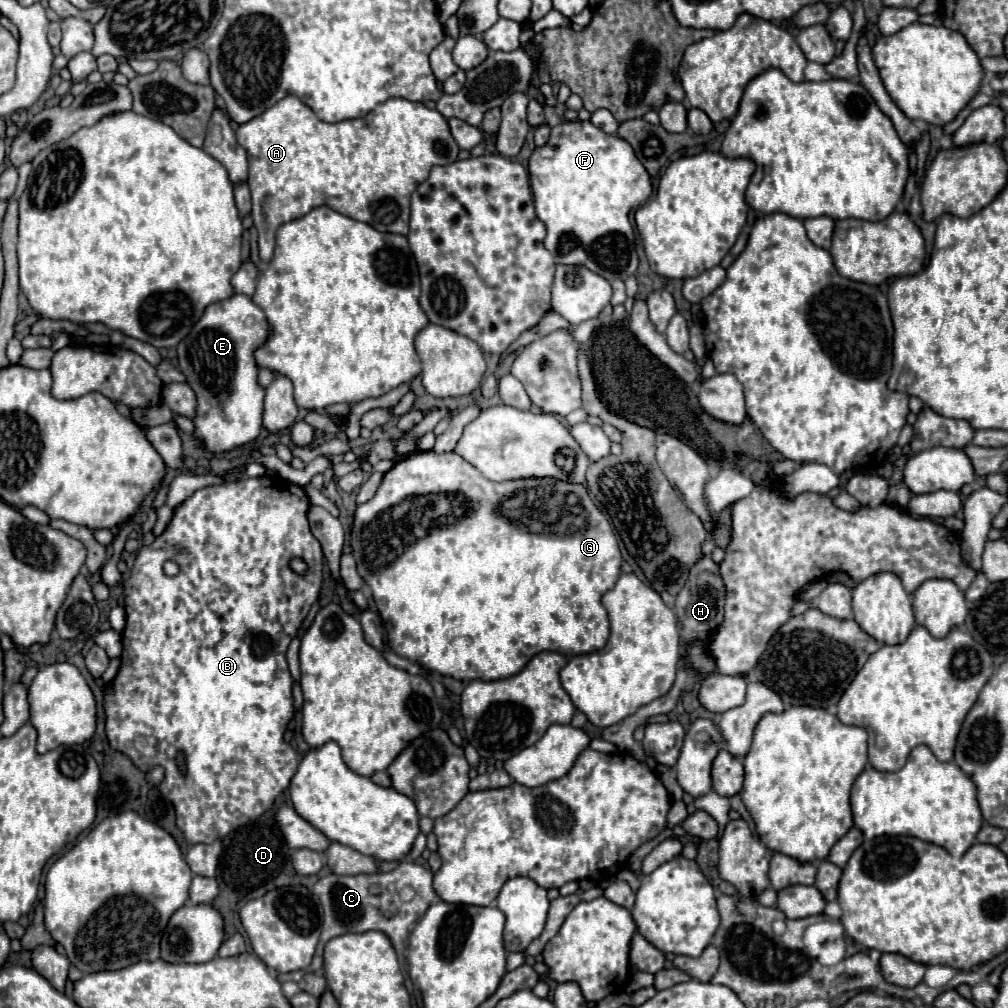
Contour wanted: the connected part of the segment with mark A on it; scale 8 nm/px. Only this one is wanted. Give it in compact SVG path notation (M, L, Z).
M286 96L260 116L240 124L236 128L236 140L248 150L252 220L254 228L258 230L258 250L264 264L268 264L273 257L278 226L308 214L314 208L314 200L316 206L326 204L348 218L366 224L372 222L372 226L380 232L406 236L412 192L428 178L432 166L446 166L458 158L458 144L450 134L448 120L438 110L430 110L422 102L410 102L404 98L390 98L378 104L364 118L328 124L318 120L312 108L308 108L298 96Z

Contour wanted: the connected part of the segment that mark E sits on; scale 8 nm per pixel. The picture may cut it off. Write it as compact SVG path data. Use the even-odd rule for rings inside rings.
M234 294L224 302L210 304L192 332L178 344L180 370L186 374L188 384L198 398L194 436L204 442L208 452L228 452L252 442L260 434L266 392L258 384L254 352L266 344L270 334L272 326L252 298Z

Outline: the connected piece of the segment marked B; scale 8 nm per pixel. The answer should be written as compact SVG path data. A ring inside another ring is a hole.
M236 478L226 480L224 484L212 484L206 488L196 490L192 496L188 496L180 506L176 506L174 516L166 530L150 544L140 548L134 566L130 570L128 580L122 584L124 594L124 610L126 610L126 628L122 632L122 666L118 676L114 678L112 686L104 692L104 706L108 714L106 722L106 736L114 750L124 752L132 758L132 762L148 770L152 764L162 764L166 768L166 778L158 786L164 798L172 798L170 802L176 808L176 824L184 832L186 840L190 844L212 844L216 838L226 838L232 830L260 818L268 808L272 808L274 798L284 792L296 774L296 768L300 764L300 756L296 750L292 750L290 744L284 742L284 730L292 718L294 710L294 698L292 698L292 678L288 672L286 662L286 648L290 640L296 636L300 624L308 616L312 604L320 596L322 586L322 546L312 536L310 524L308 524L308 508L310 500L304 492L304 488L286 482L282 478ZM292 558L302 558L308 564L306 574L296 574L290 568ZM166 560L174 560L180 566L180 572L176 576L166 576L162 566ZM178 752L184 752L186 756L186 770L180 770L176 764Z

